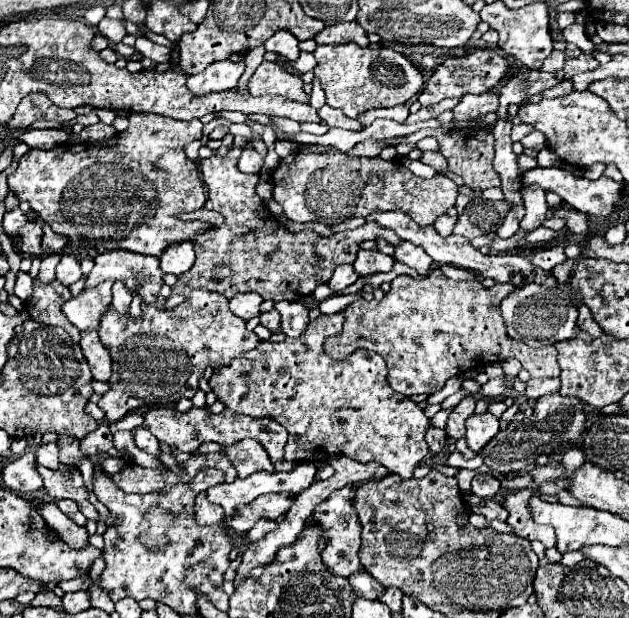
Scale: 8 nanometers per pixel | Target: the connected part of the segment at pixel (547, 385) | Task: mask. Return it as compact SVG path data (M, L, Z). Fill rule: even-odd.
M529 379L527 381L527 389L525 389L525 397L527 399L539 399L541 395L559 391L559 379Z

